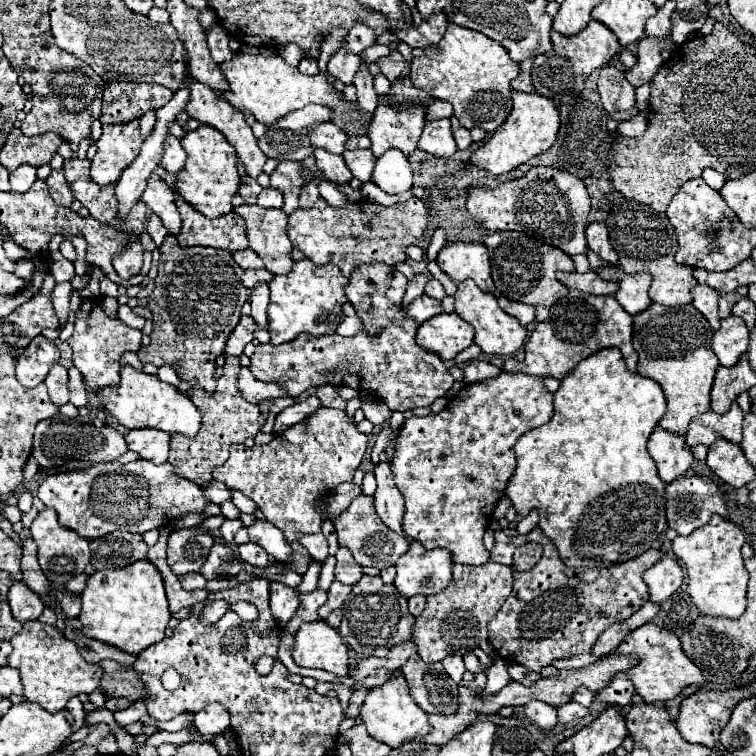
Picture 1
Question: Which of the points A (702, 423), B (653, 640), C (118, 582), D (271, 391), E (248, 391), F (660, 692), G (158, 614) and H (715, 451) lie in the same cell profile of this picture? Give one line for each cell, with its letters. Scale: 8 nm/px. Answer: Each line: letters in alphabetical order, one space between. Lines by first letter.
A
B F
C G
D E
H

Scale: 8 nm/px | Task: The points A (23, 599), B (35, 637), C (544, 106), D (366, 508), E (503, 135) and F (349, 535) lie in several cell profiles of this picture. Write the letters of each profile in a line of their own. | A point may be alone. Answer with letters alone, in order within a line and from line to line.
A
B
C E
D F

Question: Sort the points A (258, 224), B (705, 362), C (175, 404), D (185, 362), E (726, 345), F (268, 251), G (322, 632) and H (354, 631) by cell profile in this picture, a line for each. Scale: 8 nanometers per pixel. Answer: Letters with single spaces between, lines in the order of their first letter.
A F
B
C
D
E
G
H

